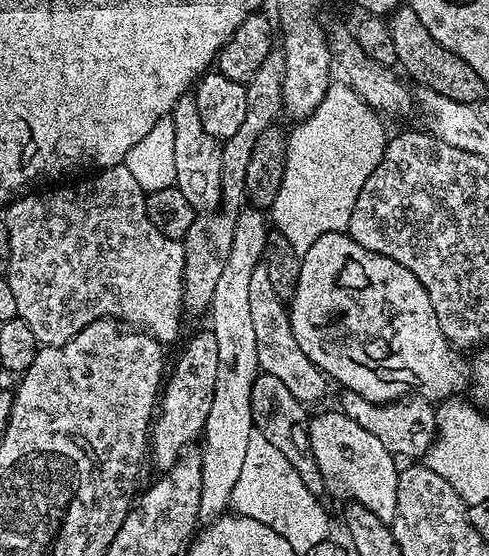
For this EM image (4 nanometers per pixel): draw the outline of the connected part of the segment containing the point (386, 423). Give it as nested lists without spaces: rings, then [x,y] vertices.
[[[345,390],[344,396],[338,403],[339,410],[344,412],[350,421],[357,425],[362,425],[362,429],[374,433],[382,445],[397,457],[405,455],[408,461],[416,461],[419,457],[427,456],[428,450],[432,447],[432,442],[436,439],[436,407],[429,400],[423,397],[411,397],[405,403],[388,403],[385,407],[379,407],[376,403],[371,403],[360,391]]]

